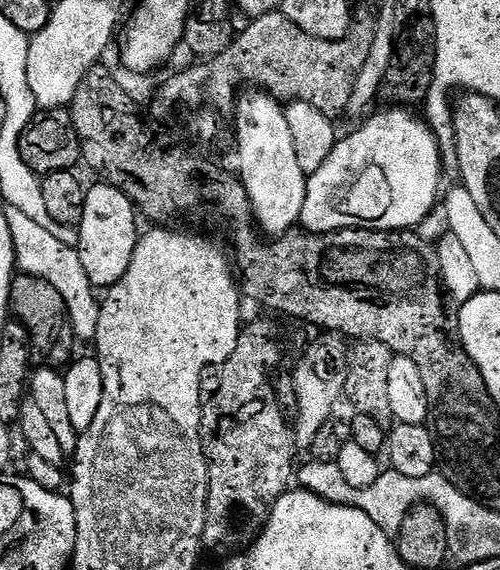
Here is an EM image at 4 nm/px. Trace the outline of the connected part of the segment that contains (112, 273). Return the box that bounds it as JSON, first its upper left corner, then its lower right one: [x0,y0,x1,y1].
[75,184,139,288]

